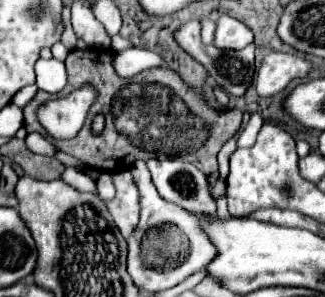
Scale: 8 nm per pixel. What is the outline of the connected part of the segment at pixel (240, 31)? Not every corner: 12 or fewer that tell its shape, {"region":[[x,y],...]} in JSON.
{"region":[[221,16],[215,46],[241,50],[253,32],[235,18]]}

